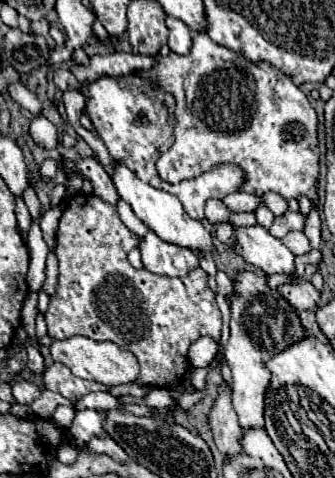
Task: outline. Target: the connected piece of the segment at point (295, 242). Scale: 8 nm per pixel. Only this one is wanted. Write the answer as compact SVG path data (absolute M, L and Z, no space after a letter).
M291 231L291 233L287 233L285 245L293 251L293 255L303 255L303 253L309 253L311 251L309 239L305 237L303 231Z

